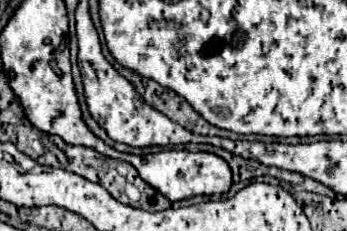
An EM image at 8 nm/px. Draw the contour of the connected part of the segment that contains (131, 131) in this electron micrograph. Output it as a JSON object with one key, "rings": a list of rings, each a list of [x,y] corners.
{"rings":[[[103,61],[103,67],[97,69],[97,83],[91,83],[89,89],[85,89],[85,99],[87,99],[87,107],[91,117],[107,131],[107,135],[117,141],[117,143],[125,143],[131,147],[155,147],[155,145],[185,145],[185,143],[209,143],[215,147],[223,147],[229,153],[235,155],[243,155],[249,157],[249,141],[231,141],[231,139],[223,139],[223,137],[205,137],[205,135],[195,135],[187,129],[183,129],[181,125],[177,125],[175,121],[169,121],[169,117],[165,117],[163,113],[159,113],[157,109],[153,109],[151,105],[147,105],[145,101],[141,101],[137,97],[137,91],[133,89],[133,85],[121,77],[107,61]]]}

